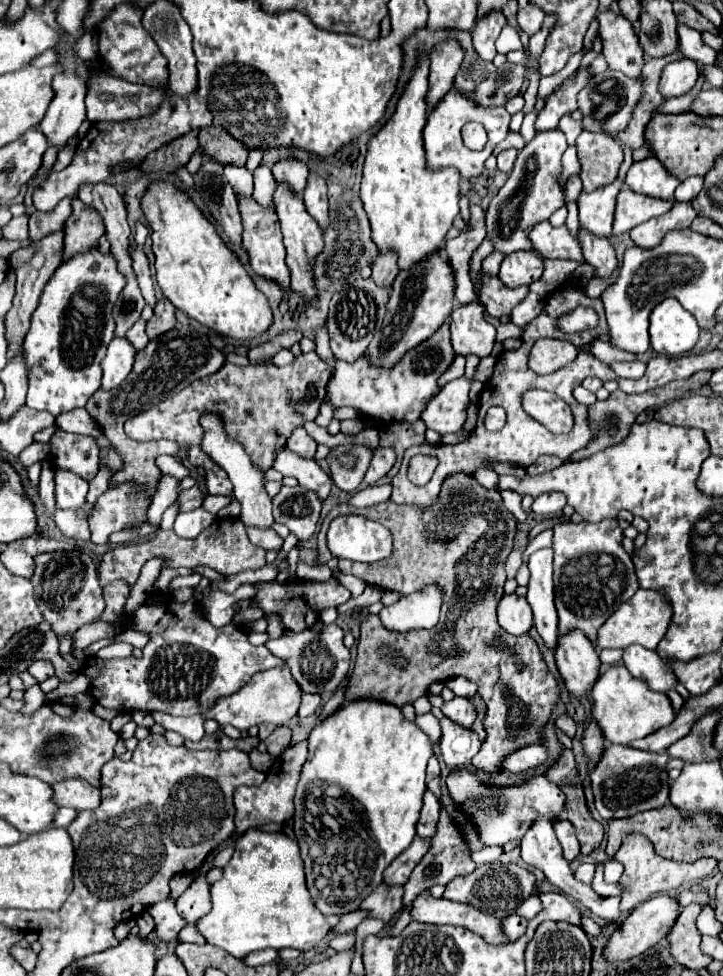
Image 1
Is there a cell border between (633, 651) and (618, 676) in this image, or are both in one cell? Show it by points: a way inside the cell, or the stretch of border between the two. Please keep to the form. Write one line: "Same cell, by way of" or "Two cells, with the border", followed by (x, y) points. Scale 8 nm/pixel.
Two cells, with the border (621, 662), (623, 662), (626, 669), (635, 678), (647, 683), (652, 691), (667, 694)

